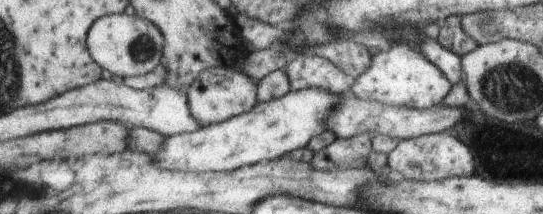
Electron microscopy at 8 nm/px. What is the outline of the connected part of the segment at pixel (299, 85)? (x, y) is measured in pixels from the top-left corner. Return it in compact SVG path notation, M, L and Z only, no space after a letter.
M299 54L290 56L290 62L285 69L290 91L300 91L306 88L324 88L338 96L350 93L351 80L338 66L314 54Z

